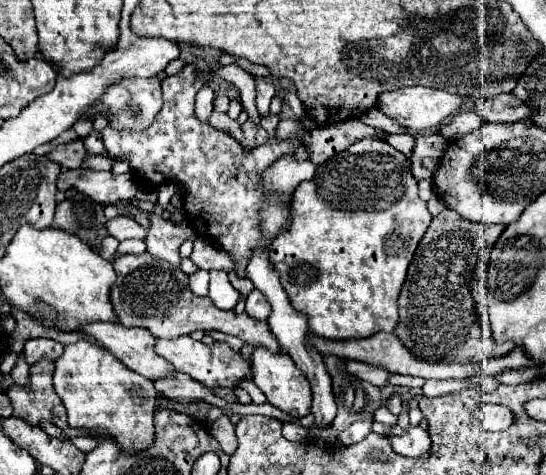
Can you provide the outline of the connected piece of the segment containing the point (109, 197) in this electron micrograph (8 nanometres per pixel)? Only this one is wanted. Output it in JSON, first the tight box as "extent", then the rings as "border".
{"extent":[58,169,138,205],"border":[[[82,169],[62,171],[58,189],[66,191],[72,185],[102,205],[132,199],[138,191],[138,183],[132,173],[116,175],[112,171],[90,171],[90,169],[88,171],[82,171]]]}

